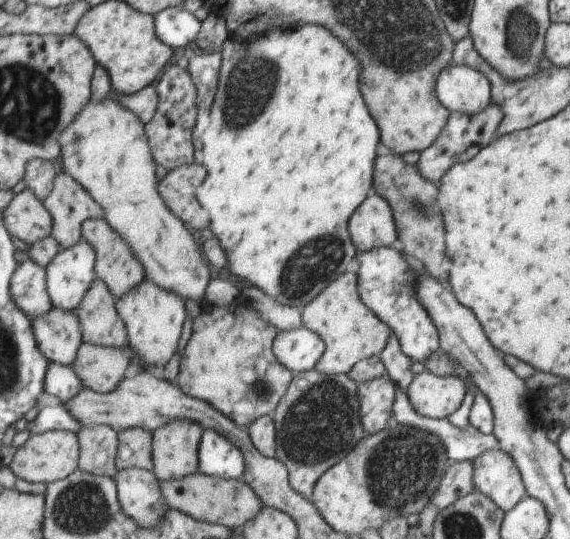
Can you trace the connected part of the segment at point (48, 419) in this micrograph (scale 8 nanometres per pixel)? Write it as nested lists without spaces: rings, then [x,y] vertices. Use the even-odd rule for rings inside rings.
[[[62,402],[56,406],[44,407],[28,424],[30,435],[58,429],[74,431],[76,434],[82,430],[81,422],[70,414]]]

